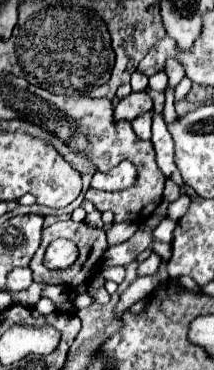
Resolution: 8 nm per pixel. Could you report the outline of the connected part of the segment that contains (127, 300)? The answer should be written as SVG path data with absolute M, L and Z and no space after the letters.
M166 263L160 265L160 271L158 271L156 275L136 279L136 281L134 281L134 283L132 283L132 285L130 285L122 295L120 295L120 299L118 299L116 307L114 307L114 317L122 317L122 313L126 313L126 311L136 303L136 301L140 301L142 297L150 295L152 289L154 289L160 281L166 281L166 279L168 279L164 265L166 265Z

